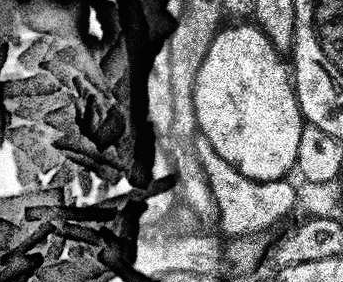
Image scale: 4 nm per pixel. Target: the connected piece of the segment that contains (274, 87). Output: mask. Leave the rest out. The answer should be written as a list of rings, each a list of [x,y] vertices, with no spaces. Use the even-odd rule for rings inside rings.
[[[247,20],[227,24],[220,29],[209,48],[205,84],[193,88],[193,108],[197,112],[199,134],[213,144],[221,160],[233,164],[242,174],[258,182],[287,178],[295,170],[297,147],[305,125],[295,95],[293,74],[288,63],[287,66],[283,63],[283,58],[284,55],[271,43],[269,36],[265,36],[260,26]]]

